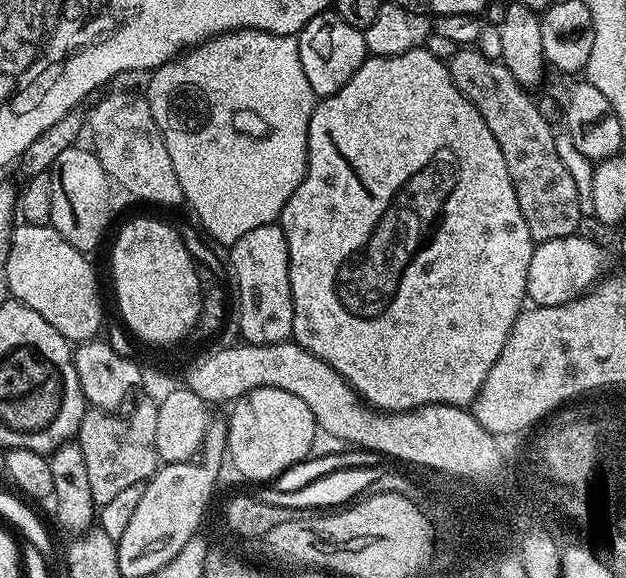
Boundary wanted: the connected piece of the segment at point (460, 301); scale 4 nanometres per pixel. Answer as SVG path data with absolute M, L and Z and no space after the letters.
M425 46L413 47L408 49L408 53L400 53L396 57L380 57L379 55L370 55L352 73L352 77L340 90L331 95L319 98L314 105L314 112L308 125L308 153L306 154L306 172L292 197L284 205L280 216L280 226L284 237L288 241L288 257L290 258L290 284L292 285L292 329L294 330L292 339L298 343L308 353L314 354L320 361L326 362L344 379L351 389L361 396L361 400L370 407L381 412L410 412L417 407L436 405L458 406L469 408L474 399L482 390L484 381L496 365L496 357L500 357L500 349L510 336L512 325L516 321L518 314L524 310L524 304L527 302L526 282L528 281L529 262L532 261L532 255L536 246L533 237L528 233L528 225L524 225L524 213L520 213L520 201L516 201L516 189L512 189L512 177L508 177L508 165L504 165L504 153L500 153L500 145L496 145L496 137L492 137L492 129L484 125L484 117L476 113L476 109L456 89L456 85L450 76L449 66L443 60L437 59L432 52L427 51Z

